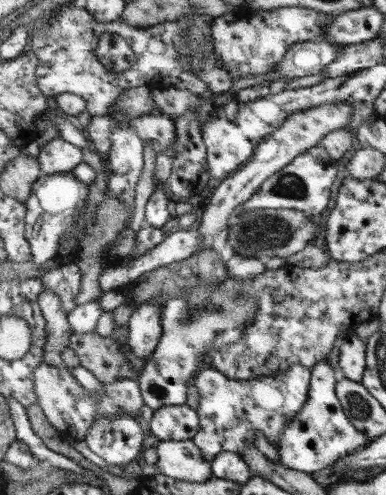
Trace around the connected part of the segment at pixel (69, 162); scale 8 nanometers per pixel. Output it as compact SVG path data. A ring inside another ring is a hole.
M55 136L39 151L41 171L46 174L72 172L79 163L84 163L83 159L81 148L62 137Z

